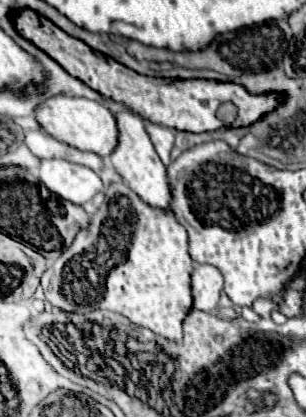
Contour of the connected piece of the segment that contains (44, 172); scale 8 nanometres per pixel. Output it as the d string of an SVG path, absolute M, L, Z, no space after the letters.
M45 159L39 169L39 179L49 191L77 205L103 191L103 183L93 169L65 159Z

